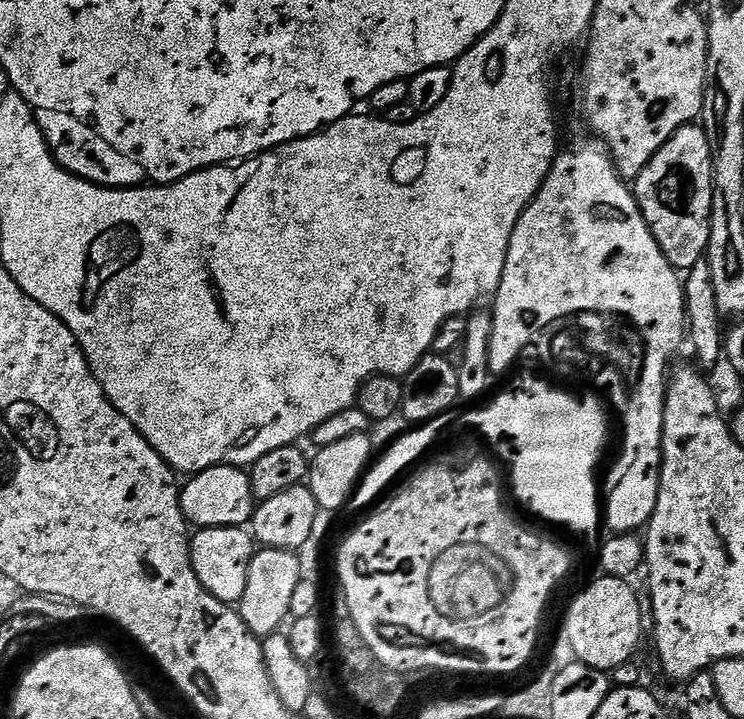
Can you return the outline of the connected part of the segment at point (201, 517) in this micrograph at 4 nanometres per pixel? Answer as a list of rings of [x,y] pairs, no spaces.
[[[219,464],[189,475],[180,489],[180,505],[184,519],[193,529],[239,528],[251,521],[258,503],[250,486],[248,472],[234,464]]]

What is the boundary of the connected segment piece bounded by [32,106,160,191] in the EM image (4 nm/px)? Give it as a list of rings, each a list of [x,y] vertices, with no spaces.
[[[32,106],[32,113],[40,123],[44,140],[48,149],[64,168],[79,180],[90,180],[93,184],[119,191],[151,191],[159,187],[156,176],[148,172],[147,166],[140,164],[136,156],[128,156],[128,152],[120,152],[116,144],[104,132],[100,132],[98,125],[91,118],[77,115],[74,110],[66,108],[39,108]]]

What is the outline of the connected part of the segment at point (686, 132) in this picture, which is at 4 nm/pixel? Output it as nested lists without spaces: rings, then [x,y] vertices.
[[[693,122],[682,126],[665,142],[662,150],[650,158],[642,174],[634,181],[636,201],[648,228],[654,234],[662,254],[678,270],[689,270],[699,260],[705,259],[710,242],[710,214],[712,213],[712,151],[703,127]]]

